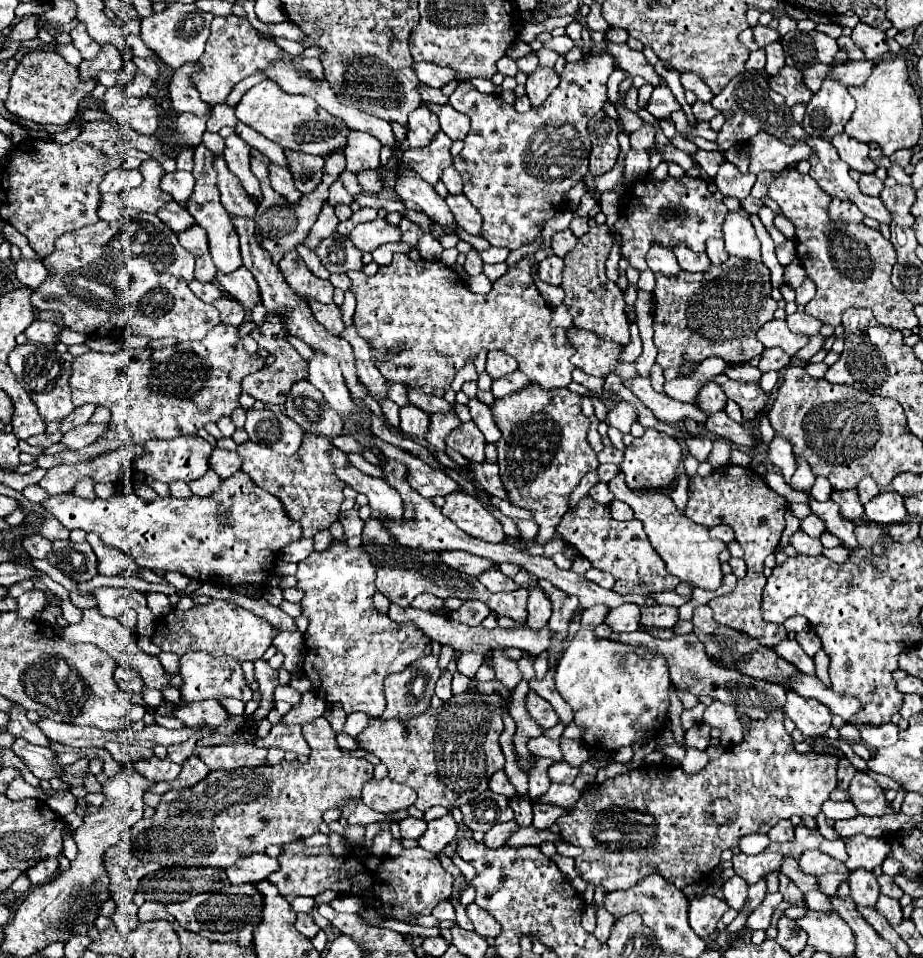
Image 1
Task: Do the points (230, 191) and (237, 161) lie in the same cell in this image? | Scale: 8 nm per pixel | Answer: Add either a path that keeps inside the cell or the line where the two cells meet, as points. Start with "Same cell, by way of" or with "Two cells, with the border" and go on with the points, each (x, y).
Two cells, with the border (223, 155), (229, 170), (236, 176), (236, 179), (240, 180), (248, 196)

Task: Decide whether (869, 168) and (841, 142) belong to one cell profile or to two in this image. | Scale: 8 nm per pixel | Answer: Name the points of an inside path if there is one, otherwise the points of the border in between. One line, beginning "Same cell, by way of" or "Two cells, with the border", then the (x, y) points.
Same cell, by way of (857, 157)

